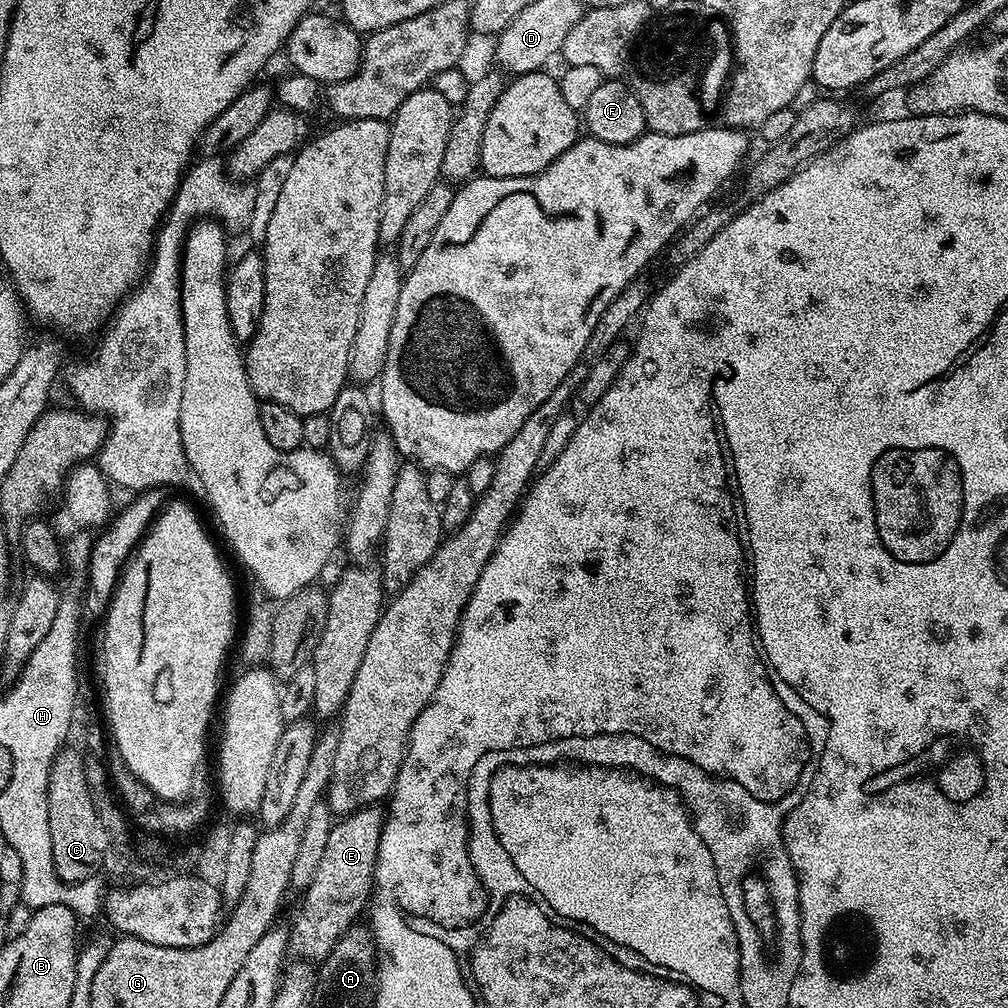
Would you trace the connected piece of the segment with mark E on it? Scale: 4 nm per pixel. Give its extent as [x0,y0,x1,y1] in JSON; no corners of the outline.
[290,806,385,962]

